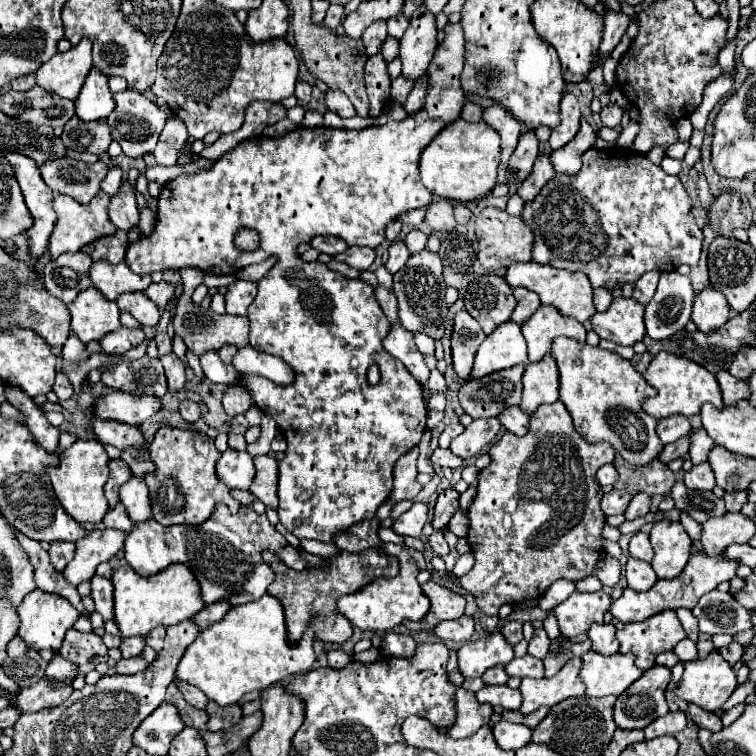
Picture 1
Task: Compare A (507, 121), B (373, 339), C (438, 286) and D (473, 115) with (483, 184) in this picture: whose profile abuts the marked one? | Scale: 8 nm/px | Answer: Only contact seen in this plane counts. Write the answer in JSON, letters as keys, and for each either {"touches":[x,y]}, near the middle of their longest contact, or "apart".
{"A":{"touches":[500,146]},"B":{"touches":[420,156]},"C":"apart","D":{"touches":[469,122]}}

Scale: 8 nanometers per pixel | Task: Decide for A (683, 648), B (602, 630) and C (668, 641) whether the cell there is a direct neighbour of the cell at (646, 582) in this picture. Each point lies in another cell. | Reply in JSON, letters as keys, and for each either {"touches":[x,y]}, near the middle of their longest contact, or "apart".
{"A":"apart","B":"apart","C":"apart"}

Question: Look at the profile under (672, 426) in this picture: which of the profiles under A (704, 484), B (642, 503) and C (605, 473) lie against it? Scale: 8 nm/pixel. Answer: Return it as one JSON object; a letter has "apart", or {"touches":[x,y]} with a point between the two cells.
{"A":"apart","B":"apart","C":"apart"}

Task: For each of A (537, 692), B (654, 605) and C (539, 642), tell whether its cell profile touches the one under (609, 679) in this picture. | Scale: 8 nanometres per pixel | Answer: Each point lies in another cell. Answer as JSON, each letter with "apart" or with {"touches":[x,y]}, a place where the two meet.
{"A":{"touches":[581,677]},"B":"apart","C":"apart"}

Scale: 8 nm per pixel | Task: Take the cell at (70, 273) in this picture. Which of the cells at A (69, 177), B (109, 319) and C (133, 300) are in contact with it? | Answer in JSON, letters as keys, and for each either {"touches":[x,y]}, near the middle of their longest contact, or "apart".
{"A":"apart","B":{"touches":[79,293]},"C":"apart"}

